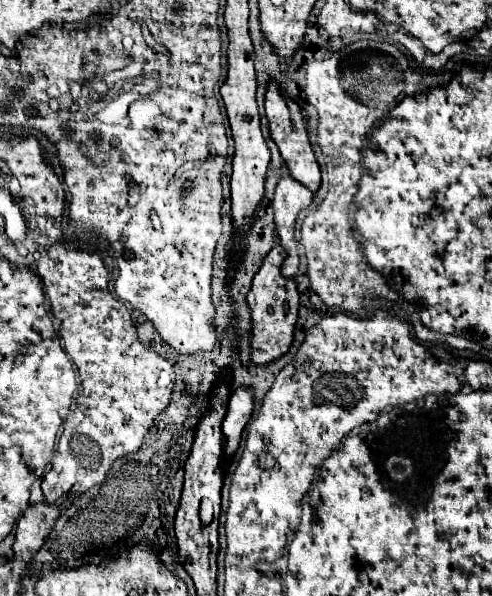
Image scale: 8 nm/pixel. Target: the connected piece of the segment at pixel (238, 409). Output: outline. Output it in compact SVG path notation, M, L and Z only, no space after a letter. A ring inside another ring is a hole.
M238 387L238 389L234 389L232 395L230 395L226 419L222 421L222 433L226 437L224 451L226 451L228 459L238 449L242 429L248 423L248 419L252 415L252 409L254 409L254 389L252 387Z

